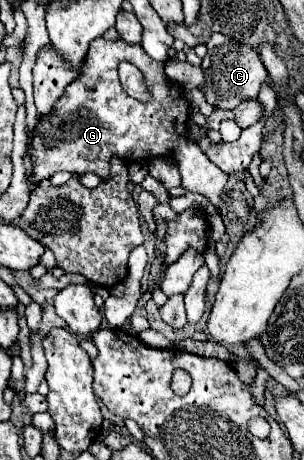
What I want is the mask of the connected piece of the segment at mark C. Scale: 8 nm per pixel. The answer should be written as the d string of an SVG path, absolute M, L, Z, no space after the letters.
M221 34L211 36L211 40L207 42L207 56L201 62L201 70L205 74L205 84L203 84L201 92L213 108L233 110L243 100L255 100L261 84L269 80L269 74L257 54L257 50L243 46L239 42L233 42Z

